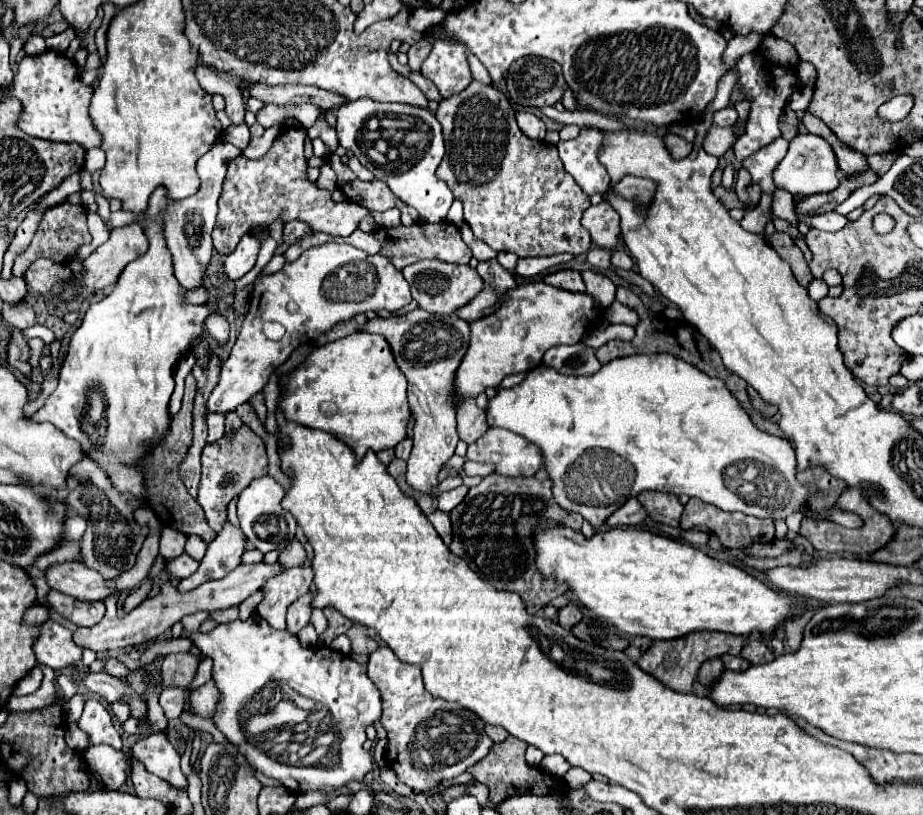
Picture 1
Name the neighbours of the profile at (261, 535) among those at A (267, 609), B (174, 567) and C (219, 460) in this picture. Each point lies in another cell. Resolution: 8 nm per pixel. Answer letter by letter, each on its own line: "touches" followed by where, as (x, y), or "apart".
A: apart
B: apart
C: touches (252, 481)

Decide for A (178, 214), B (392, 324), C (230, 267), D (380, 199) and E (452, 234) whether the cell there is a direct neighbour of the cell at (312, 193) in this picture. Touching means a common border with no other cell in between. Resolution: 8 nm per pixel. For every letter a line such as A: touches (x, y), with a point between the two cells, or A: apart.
A: touches (219, 198)
B: apart
C: touches (237, 244)
D: touches (360, 204)
E: touches (336, 236)

